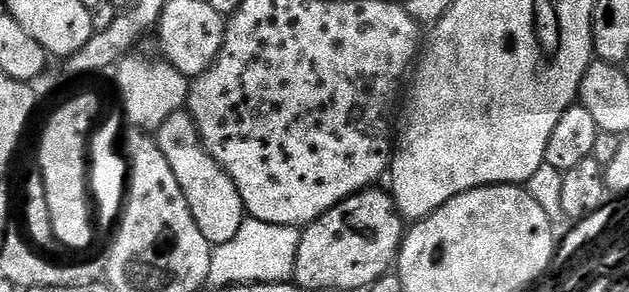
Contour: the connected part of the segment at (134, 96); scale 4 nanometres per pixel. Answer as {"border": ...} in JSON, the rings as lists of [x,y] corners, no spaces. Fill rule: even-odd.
{"border":[[[137,57],[123,58],[116,67],[115,75],[117,74],[128,125],[146,133],[154,133],[166,122],[167,117],[180,113],[186,107],[189,99],[190,79],[164,60],[151,62]]]}

